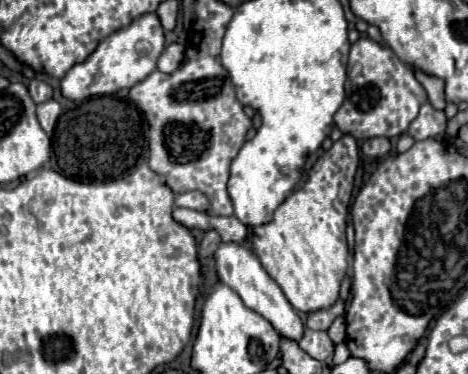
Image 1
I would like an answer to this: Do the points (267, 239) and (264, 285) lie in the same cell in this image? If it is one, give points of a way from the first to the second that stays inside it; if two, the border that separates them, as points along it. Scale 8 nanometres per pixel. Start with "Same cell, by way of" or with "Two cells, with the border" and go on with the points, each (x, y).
Two cells, with the border (248, 244), (260, 259), (266, 272), (280, 286), (284, 296), (286, 296), (288, 302), (298, 313)

